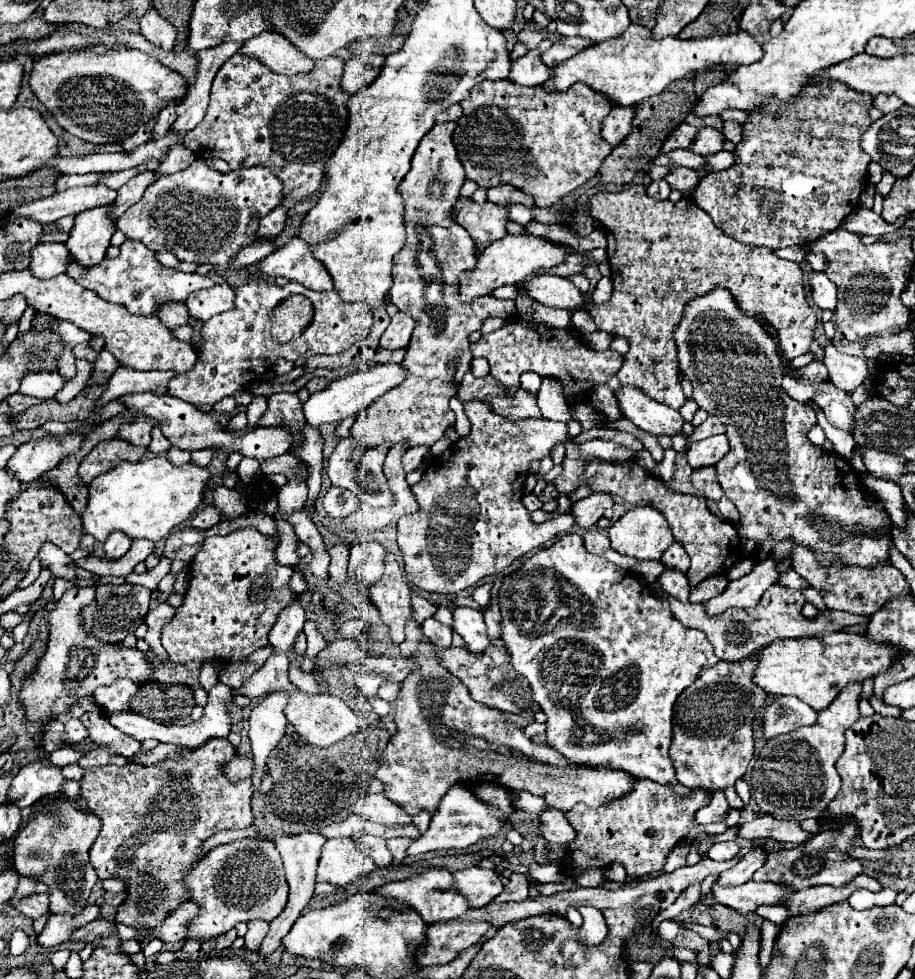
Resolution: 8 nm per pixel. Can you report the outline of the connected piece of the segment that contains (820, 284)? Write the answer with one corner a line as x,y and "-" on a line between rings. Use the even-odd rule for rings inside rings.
814,272
810,278
812,284
812,298
814,302
824,308
824,310
834,310
836,308
836,284
828,280
824,272

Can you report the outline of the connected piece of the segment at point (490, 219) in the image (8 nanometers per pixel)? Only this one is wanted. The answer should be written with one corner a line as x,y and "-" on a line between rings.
466,202
458,214
456,222
464,226
472,240
476,242
476,248
486,248
494,240
500,240
506,236
506,218
508,208
500,208
498,204
476,204

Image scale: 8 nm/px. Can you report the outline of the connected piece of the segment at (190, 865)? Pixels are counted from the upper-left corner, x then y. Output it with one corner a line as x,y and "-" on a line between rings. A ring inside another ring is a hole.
208,740
204,748
190,750
186,760
166,760
156,766
128,762
126,766
104,766
86,770
78,780
80,796
86,800
90,814
102,820
100,834
90,848
90,862
98,878
118,878
126,882
126,898
116,908
114,922
134,928
156,928
184,902
190,900
184,878
204,858
202,844
220,830
240,830
252,824
250,796
252,780
232,784
222,772
220,764
230,760
236,748
228,740

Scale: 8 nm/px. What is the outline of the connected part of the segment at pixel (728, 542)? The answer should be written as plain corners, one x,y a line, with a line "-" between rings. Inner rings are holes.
590,458
584,464
584,474
580,476
580,484
588,484
592,492
614,494
620,496
624,502
648,504
658,512
662,512
672,528
674,540
684,546
684,550
692,560
690,570
686,572
690,586
698,586
702,580
710,576
726,574
732,568
732,564
736,564
742,558
742,546
736,528
730,522
714,516
704,504
704,498
700,494
682,494
668,488
662,480
646,472
634,458
626,462
606,462

